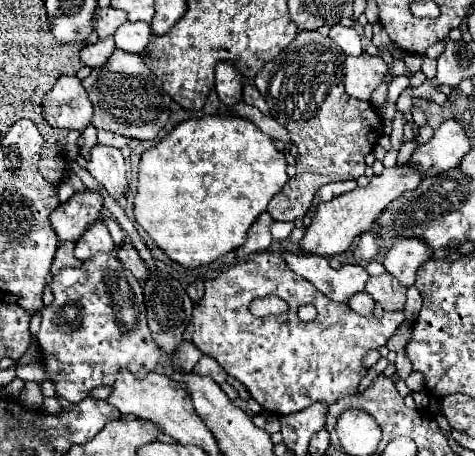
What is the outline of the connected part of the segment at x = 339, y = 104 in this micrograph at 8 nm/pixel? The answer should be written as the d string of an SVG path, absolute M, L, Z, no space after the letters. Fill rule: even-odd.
M299 32L287 50L279 52L279 56L267 62L265 68L255 76L255 86L269 104L271 116L289 132L289 142L297 148L295 178L291 178L267 206L273 220L293 222L303 218L321 186L339 180L357 180L363 176L365 156L373 152L377 140L383 136L383 120L377 108L371 102L351 98L343 90L343 58L345 54L339 50L339 46L335 46L335 42L331 42L331 38L325 38L319 32Z

